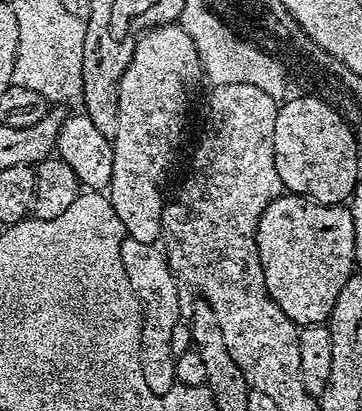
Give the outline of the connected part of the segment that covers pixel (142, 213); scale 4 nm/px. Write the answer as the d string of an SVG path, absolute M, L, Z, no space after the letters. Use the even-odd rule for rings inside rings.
M154 24L146 29L137 35L132 60L128 68L124 68L124 76L120 80L120 128L116 128L116 136L112 140L114 155L108 197L125 237L140 240L140 244L154 244L162 236L162 185L174 162L174 153L182 142L182 133L186 130L186 109L198 81L203 81L204 69L192 36L184 32L180 24Z

